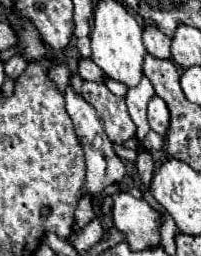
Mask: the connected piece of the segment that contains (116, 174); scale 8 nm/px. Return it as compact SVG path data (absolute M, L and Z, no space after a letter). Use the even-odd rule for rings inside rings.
M71 85L65 89L65 101L67 101L65 109L67 109L67 113L69 113L69 117L71 117L73 125L75 125L75 133L77 133L77 137L79 137L79 143L81 143L83 151L85 151L87 183L85 183L83 193L95 195L95 201L97 201L99 195L101 195L101 191L103 191L107 185L117 183L117 181L121 181L121 179L125 177L125 165L123 165L123 161L115 155L113 145L111 145L111 141L107 139L107 135L105 135L105 131L103 131L103 123L101 123L97 111L95 111L95 107L89 105L81 95L77 95Z

